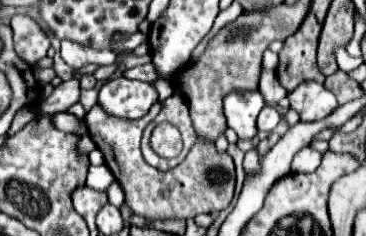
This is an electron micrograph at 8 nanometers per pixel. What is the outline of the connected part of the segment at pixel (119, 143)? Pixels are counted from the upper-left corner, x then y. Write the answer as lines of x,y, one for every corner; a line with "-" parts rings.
156,101
150,111
140,119
116,119
106,115
98,105
88,111
86,125
92,141
98,145
98,149
104,155
104,161
108,169
112,171
114,179
122,185
126,193
126,201
130,203
132,211
136,215
154,219
154,217
174,217
174,219
190,219
198,213
218,213
226,209
234,197
234,163
228,153
218,153
214,145
206,145
198,137
192,151
186,155
186,159
170,169
170,171
158,171
150,167
142,153
140,153
140,139
144,127
158,115
160,103

